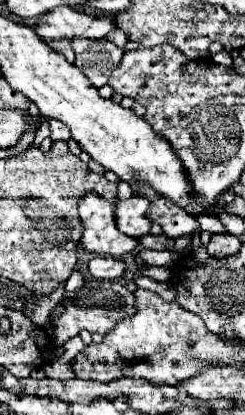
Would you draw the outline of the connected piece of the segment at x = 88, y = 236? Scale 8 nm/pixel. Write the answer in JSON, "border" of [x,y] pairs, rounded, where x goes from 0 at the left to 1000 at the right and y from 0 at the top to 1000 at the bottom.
{"border":[[[355,465],[322,484],[322,523],[339,533],[331,590],[404,614],[494,619],[567,595],[551,571],[527,571],[478,552],[469,537],[478,480],[396,475],[396,465]]]}

